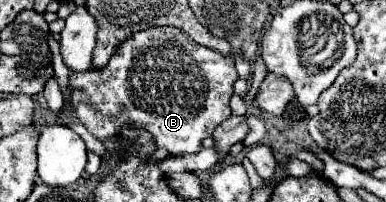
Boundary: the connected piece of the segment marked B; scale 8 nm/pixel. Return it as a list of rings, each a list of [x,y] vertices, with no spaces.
[[[152,27],[148,31],[138,31],[120,43],[106,67],[70,73],[70,111],[64,105],[54,117],[56,123],[68,125],[68,117],[74,115],[100,141],[118,137],[124,127],[140,129],[154,137],[158,149],[166,149],[170,155],[190,155],[198,153],[202,141],[232,115],[230,97],[234,95],[232,87],[236,81],[238,73],[232,57],[198,45],[190,35],[184,35],[184,31],[176,27]]]

